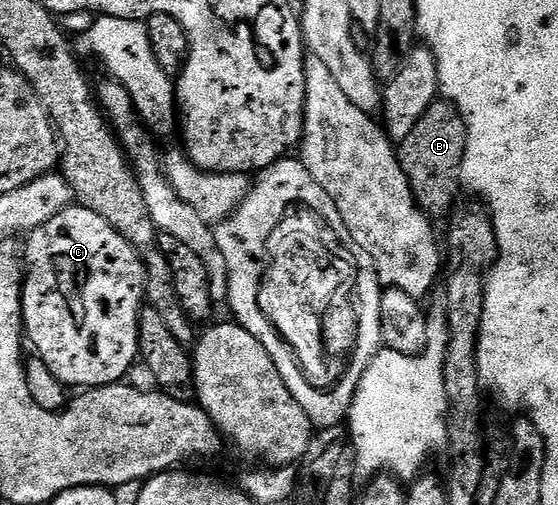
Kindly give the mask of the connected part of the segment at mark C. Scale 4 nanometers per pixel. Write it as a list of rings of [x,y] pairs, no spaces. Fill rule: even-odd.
[[[74,205],[68,207],[51,219],[47,225],[33,231],[29,236],[29,247],[24,248],[23,255],[27,260],[28,271],[23,279],[21,288],[21,317],[23,320],[23,331],[33,342],[35,355],[46,363],[48,369],[63,383],[66,388],[81,387],[77,389],[92,389],[94,387],[106,387],[112,383],[122,382],[126,378],[125,374],[133,367],[133,362],[138,362],[140,349],[140,319],[141,310],[146,306],[145,297],[145,266],[139,257],[139,253],[133,248],[132,244],[120,235],[111,224],[99,217],[99,213],[95,213],[91,209]]]

